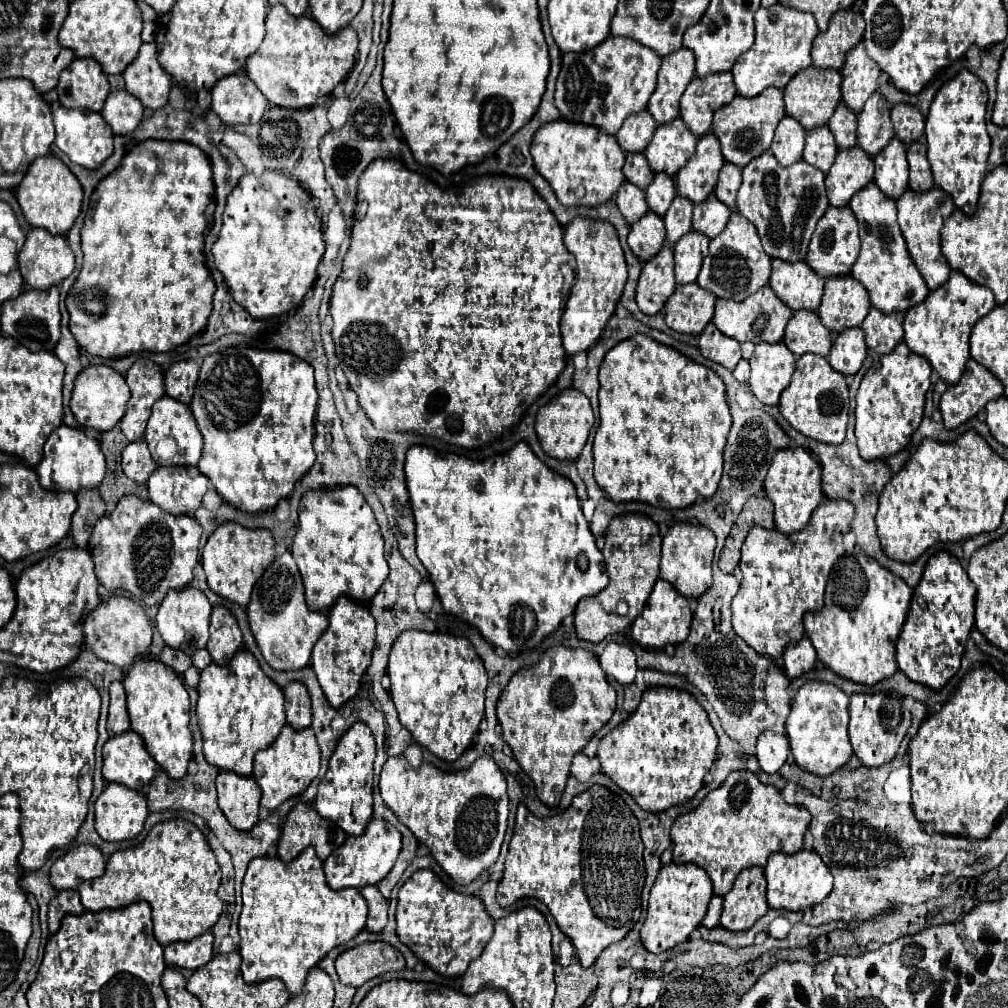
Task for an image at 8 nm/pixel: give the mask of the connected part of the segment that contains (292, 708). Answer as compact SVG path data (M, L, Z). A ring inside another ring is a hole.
M292 681L284 687L284 695L286 695L286 721L288 725L292 725L294 729L306 729L310 727L310 695L308 689L298 683Z

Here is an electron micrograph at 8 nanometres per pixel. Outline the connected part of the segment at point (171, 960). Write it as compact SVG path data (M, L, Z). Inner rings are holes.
M208 931L192 941L178 941L164 947L164 959L168 965L198 969L212 959L212 941L214 935Z

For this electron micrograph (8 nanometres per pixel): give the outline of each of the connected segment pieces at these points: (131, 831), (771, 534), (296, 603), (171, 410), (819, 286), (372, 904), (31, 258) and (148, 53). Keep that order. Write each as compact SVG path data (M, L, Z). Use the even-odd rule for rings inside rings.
M108 783L94 803L96 831L106 841L134 839L148 817L144 793Z
M824 499L810 515L802 531L782 535L778 529L754 525L742 545L742 583L732 599L734 631L760 655L778 657L790 641L804 635L802 617L806 611L820 611L824 589L832 565L846 553L842 537L850 531L854 519L850 501Z
M284 551L280 557L276 557L254 585L252 599L248 603L248 621L252 635L270 667L288 671L308 665L314 643L328 627L328 617L326 613L312 611L306 605L302 577L290 551Z
M164 395L152 405L152 415L144 435L148 449L158 465L196 465L202 453L202 437L200 429L192 417L188 405Z
M772 259L770 287L790 309L816 311L824 289L824 279L818 277L804 261L788 263Z
M368 885L362 887L362 897L368 903L368 923L366 929L372 933L378 933L384 929L386 925L386 913L388 913L388 901L382 897L382 893L378 891L376 885Z
M34 227L18 255L18 269L32 289L48 289L70 277L74 271L74 253L62 235Z
M142 43L138 57L124 69L126 91L136 95L144 107L160 109L168 103L172 77L158 63L156 43Z

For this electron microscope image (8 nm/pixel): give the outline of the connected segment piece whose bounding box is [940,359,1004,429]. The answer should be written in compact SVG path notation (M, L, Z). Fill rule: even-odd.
M970 359L960 383L950 385L940 399L940 413L946 429L956 429L960 423L984 409L988 401L994 401L1002 395L1002 383L988 369Z

